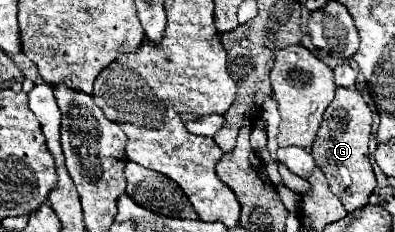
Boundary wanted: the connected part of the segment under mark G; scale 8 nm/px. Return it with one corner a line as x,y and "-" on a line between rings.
337,88
337,94
329,108
325,110
321,128
313,142
315,164
327,176
329,188
335,196
343,200
347,212
363,208
369,200
369,194
375,188
375,172
369,162
369,136
371,136
373,112
363,100
357,88

